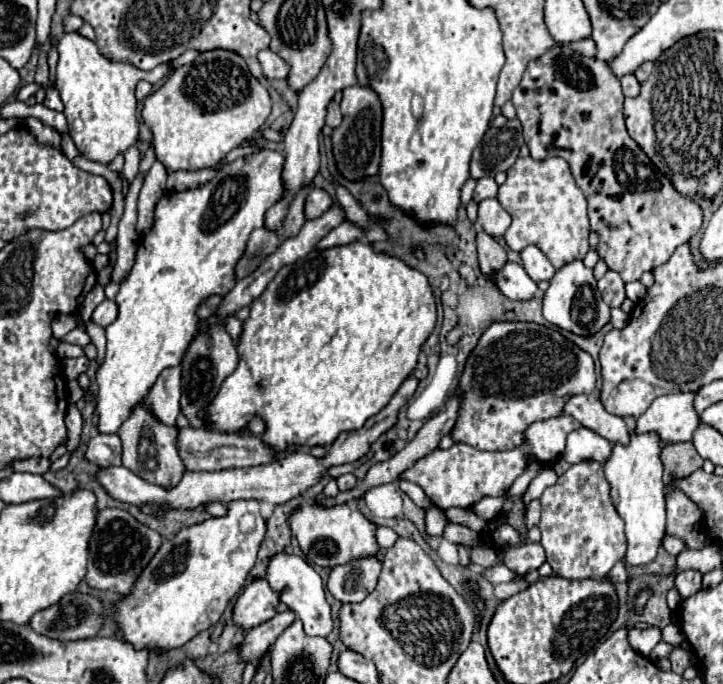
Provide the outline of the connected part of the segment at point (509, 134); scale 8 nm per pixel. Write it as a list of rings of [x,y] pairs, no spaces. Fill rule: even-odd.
[[[509,120],[509,122],[505,122],[503,128],[489,128],[485,132],[481,144],[473,152],[471,178],[479,180],[483,176],[495,176],[497,172],[507,172],[513,166],[513,162],[517,160],[521,146],[523,146],[523,134],[521,134],[519,120]]]

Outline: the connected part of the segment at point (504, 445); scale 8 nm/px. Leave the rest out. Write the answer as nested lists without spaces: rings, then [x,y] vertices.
[[[495,322],[491,324],[479,344],[473,348],[459,376],[459,420],[451,436],[455,442],[471,444],[477,450],[513,450],[525,442],[525,428],[537,420],[547,420],[563,414],[563,404],[577,394],[591,394],[595,390],[593,358],[571,344],[559,330],[527,324],[527,322]]]

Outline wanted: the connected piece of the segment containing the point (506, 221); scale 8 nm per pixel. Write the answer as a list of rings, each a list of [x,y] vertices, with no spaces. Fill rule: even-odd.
[[[497,198],[481,200],[479,202],[479,214],[477,224],[489,234],[489,236],[503,236],[505,230],[511,224],[511,216],[503,210],[503,206],[497,202]]]

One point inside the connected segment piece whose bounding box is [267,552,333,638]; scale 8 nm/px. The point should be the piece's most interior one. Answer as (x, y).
(301, 589)

